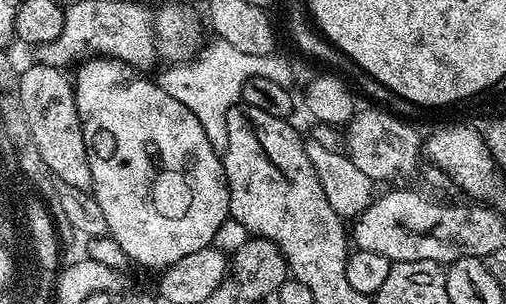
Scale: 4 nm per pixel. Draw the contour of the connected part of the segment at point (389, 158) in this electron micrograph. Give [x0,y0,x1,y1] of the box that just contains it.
[345,108,423,182]

